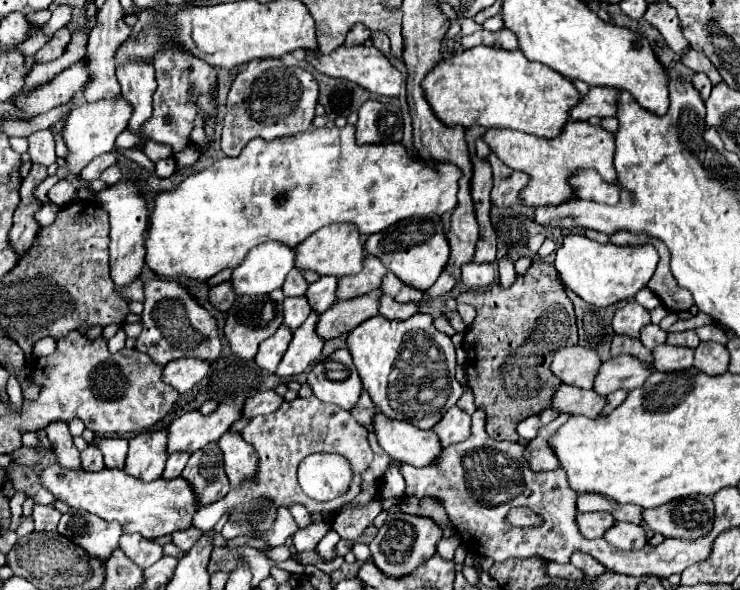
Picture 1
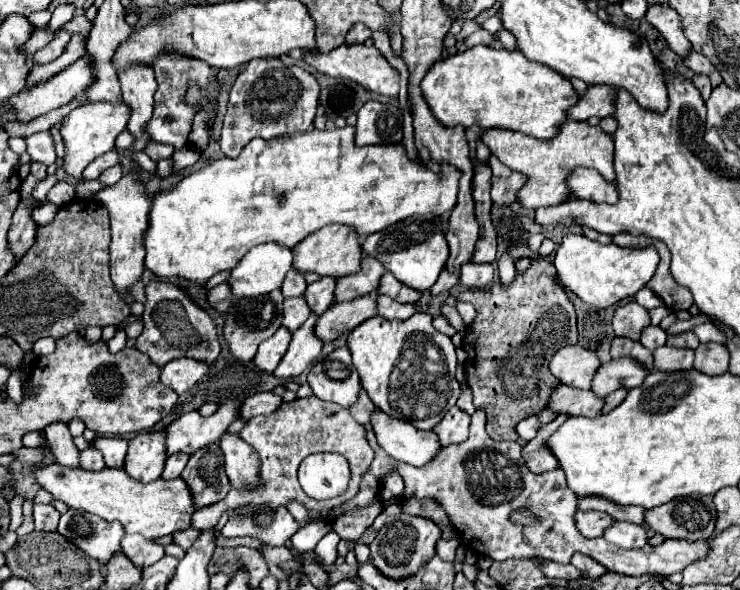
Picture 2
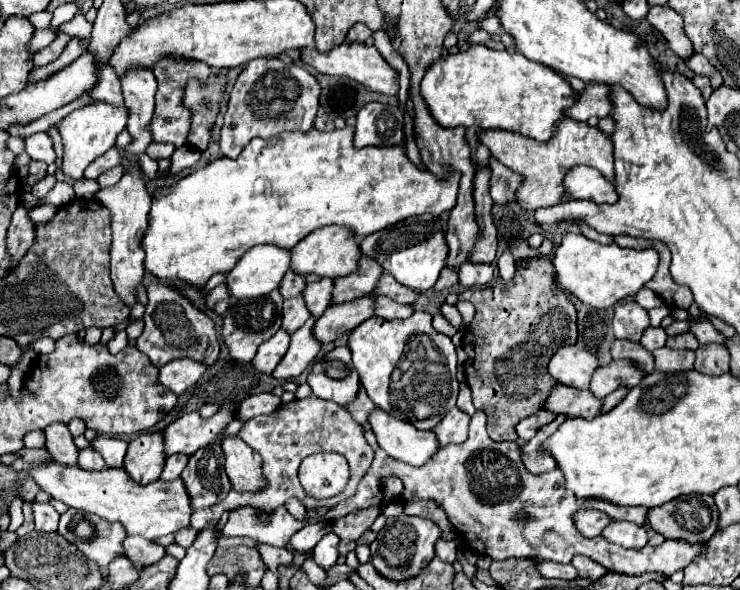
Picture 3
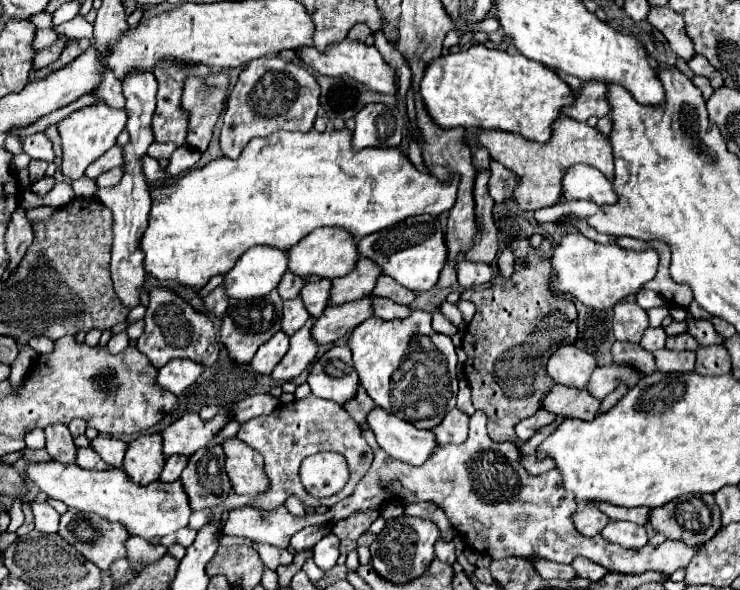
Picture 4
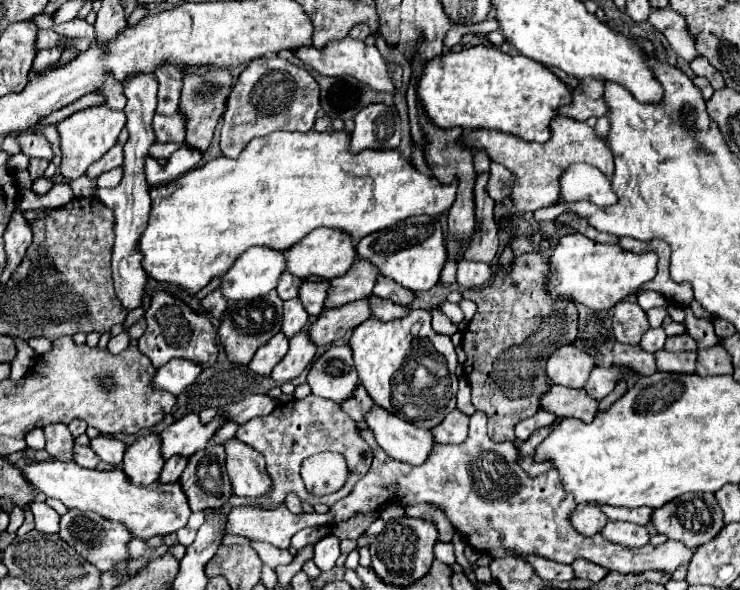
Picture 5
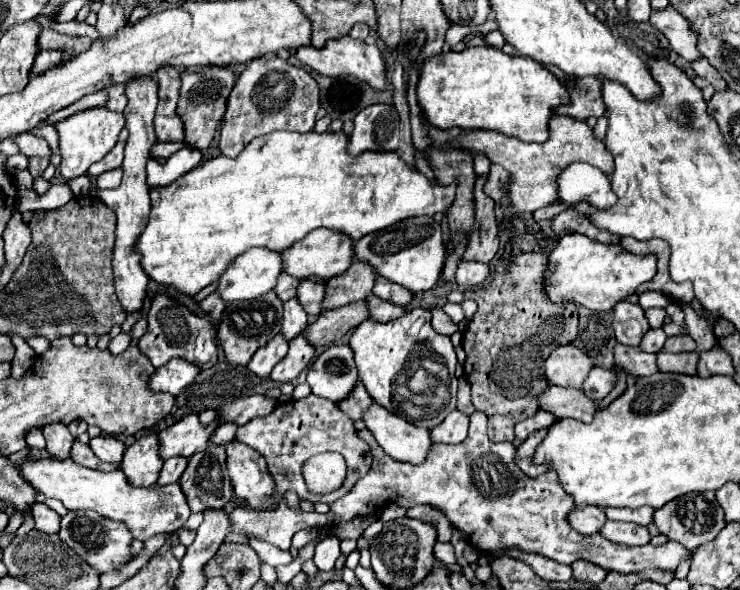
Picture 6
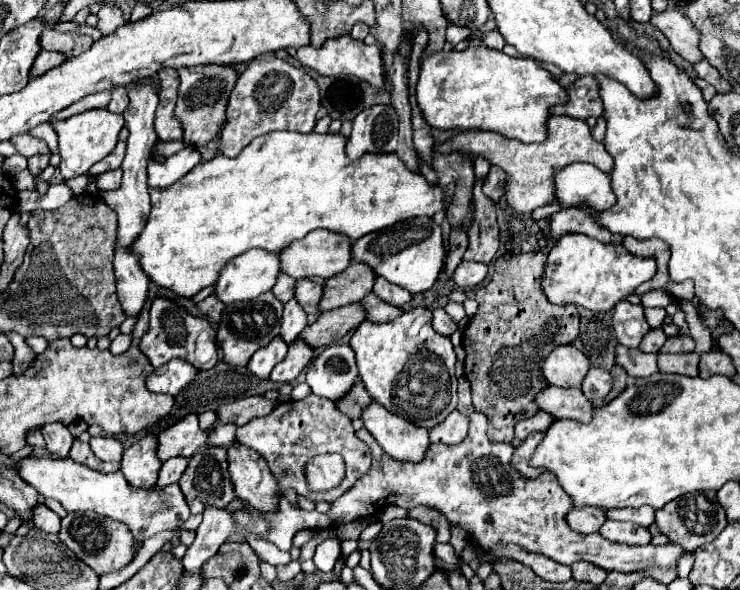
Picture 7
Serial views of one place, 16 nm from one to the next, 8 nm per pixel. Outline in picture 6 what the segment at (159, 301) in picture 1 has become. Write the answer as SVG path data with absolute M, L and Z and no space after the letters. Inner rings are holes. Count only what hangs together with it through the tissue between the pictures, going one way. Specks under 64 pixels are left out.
M158 294L152 300L152 308L148 312L148 332L140 338L138 344L140 352L148 356L154 368L170 362L172 358L188 360L190 364L206 370L216 364L218 358L218 344L216 344L216 330L214 326L200 316L192 316L186 306L180 306L176 300Z

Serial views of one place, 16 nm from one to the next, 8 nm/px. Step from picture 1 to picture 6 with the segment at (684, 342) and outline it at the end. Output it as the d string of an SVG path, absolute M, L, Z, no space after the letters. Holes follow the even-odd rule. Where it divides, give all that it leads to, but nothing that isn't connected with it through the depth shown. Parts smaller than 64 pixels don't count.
M682 334L682 336L672 336L666 340L662 352L692 352L696 350L696 342L688 336L688 334Z

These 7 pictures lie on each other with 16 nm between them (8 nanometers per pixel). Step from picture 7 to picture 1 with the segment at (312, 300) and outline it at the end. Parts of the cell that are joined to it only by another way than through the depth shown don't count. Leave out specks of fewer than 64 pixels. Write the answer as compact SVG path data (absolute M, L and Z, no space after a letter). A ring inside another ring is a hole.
M322 276L320 280L312 282L306 290L306 300L312 308L312 312L326 312L334 300L336 300L336 278L334 276Z

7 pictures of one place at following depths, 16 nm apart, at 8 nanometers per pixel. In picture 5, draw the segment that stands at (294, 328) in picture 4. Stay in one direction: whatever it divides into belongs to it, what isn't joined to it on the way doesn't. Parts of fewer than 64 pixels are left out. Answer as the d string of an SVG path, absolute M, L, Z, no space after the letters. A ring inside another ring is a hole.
M292 298L284 302L284 318L282 318L282 334L292 338L296 332L300 332L308 322L308 314L298 298Z

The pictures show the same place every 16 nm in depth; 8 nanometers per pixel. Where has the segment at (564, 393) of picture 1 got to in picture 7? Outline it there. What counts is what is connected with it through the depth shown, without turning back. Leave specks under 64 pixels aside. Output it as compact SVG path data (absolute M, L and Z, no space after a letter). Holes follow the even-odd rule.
M546 386L536 394L536 406L554 418L572 418L588 424L592 420L592 402L578 388Z

